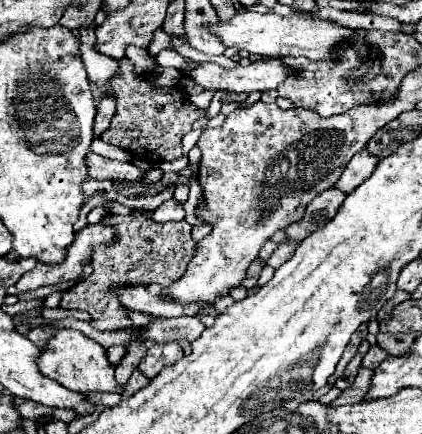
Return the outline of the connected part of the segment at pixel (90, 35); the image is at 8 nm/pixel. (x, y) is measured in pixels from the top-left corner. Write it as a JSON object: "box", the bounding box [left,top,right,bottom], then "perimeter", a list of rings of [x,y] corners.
{"box":[80,22,120,86],"perimeter":[[[92,22],[90,26],[82,26],[80,28],[80,40],[82,40],[82,46],[80,46],[80,52],[82,52],[82,62],[84,62],[84,68],[88,72],[88,82],[92,86],[110,86],[110,80],[118,74],[118,68],[120,68],[120,60],[116,58],[110,58],[110,56],[104,56],[96,50],[96,36],[94,36],[94,28],[96,24]]]}

